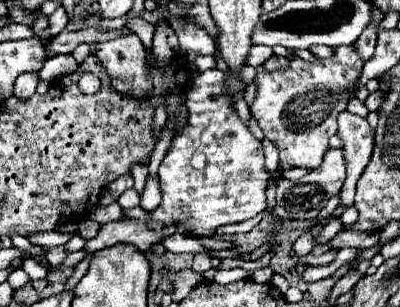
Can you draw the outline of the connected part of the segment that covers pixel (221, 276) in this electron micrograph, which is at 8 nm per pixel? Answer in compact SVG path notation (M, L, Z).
M219 269L215 275L213 275L213 281L215 283L233 283L233 281L239 281L239 279L247 279L249 277L249 271L245 269Z

